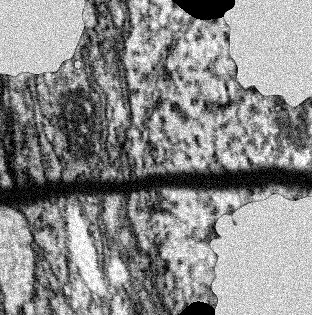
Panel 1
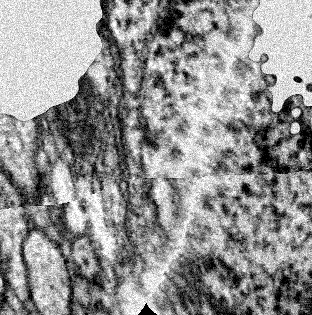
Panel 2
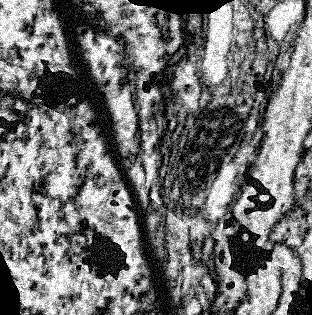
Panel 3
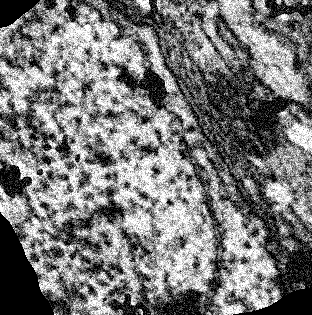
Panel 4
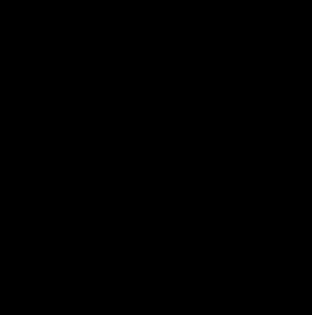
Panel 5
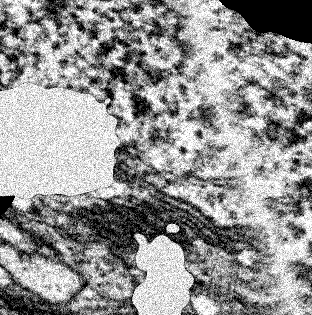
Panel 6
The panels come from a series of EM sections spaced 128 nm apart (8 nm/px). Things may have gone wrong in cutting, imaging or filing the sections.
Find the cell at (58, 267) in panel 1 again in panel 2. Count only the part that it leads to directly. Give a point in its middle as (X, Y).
(83, 258)

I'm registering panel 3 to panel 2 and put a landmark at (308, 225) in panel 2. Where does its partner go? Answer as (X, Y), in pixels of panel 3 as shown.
(34, 248)

